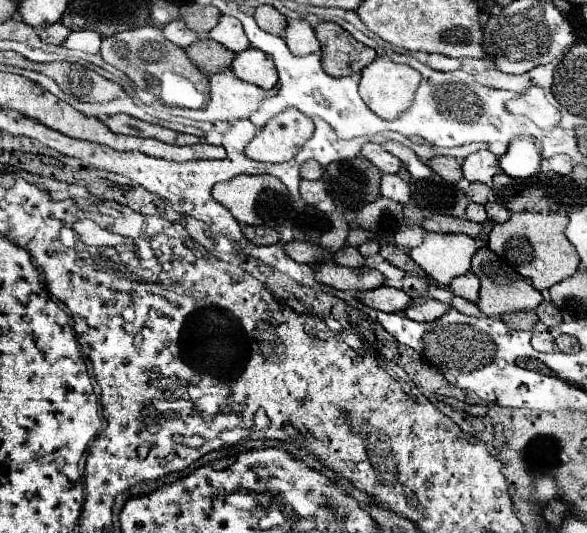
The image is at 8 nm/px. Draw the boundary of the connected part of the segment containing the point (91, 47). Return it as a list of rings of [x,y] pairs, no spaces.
[[[76,30],[68,36],[64,46],[70,48],[70,50],[82,50],[86,54],[98,54],[100,52],[100,42],[102,42],[102,36],[98,32],[94,32],[94,30]]]

